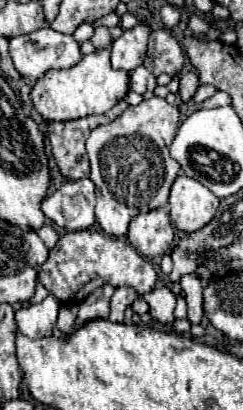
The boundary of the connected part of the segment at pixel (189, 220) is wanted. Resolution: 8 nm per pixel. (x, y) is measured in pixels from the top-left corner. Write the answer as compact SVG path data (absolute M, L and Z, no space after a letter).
M184 171L178 173L170 189L170 219L182 233L202 229L218 211L218 197Z

